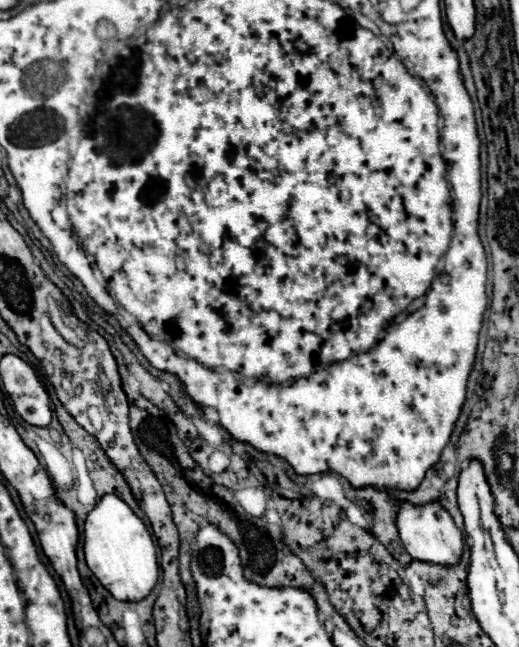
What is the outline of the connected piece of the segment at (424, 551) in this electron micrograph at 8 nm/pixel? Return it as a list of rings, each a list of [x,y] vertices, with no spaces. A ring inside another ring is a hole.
[[[410,502],[400,504],[398,530],[400,530],[402,544],[406,552],[412,556],[412,560],[430,562],[438,566],[456,566],[460,562],[464,550],[462,532],[456,528],[454,520],[440,504],[424,504],[424,506],[414,506]]]

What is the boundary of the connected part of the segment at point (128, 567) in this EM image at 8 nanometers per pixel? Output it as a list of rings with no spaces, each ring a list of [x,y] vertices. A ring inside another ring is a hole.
[[[104,494],[100,502],[86,516],[84,524],[84,554],[86,564],[100,584],[124,602],[144,600],[158,580],[158,560],[152,538],[144,522],[130,510],[130,506],[114,494]]]

